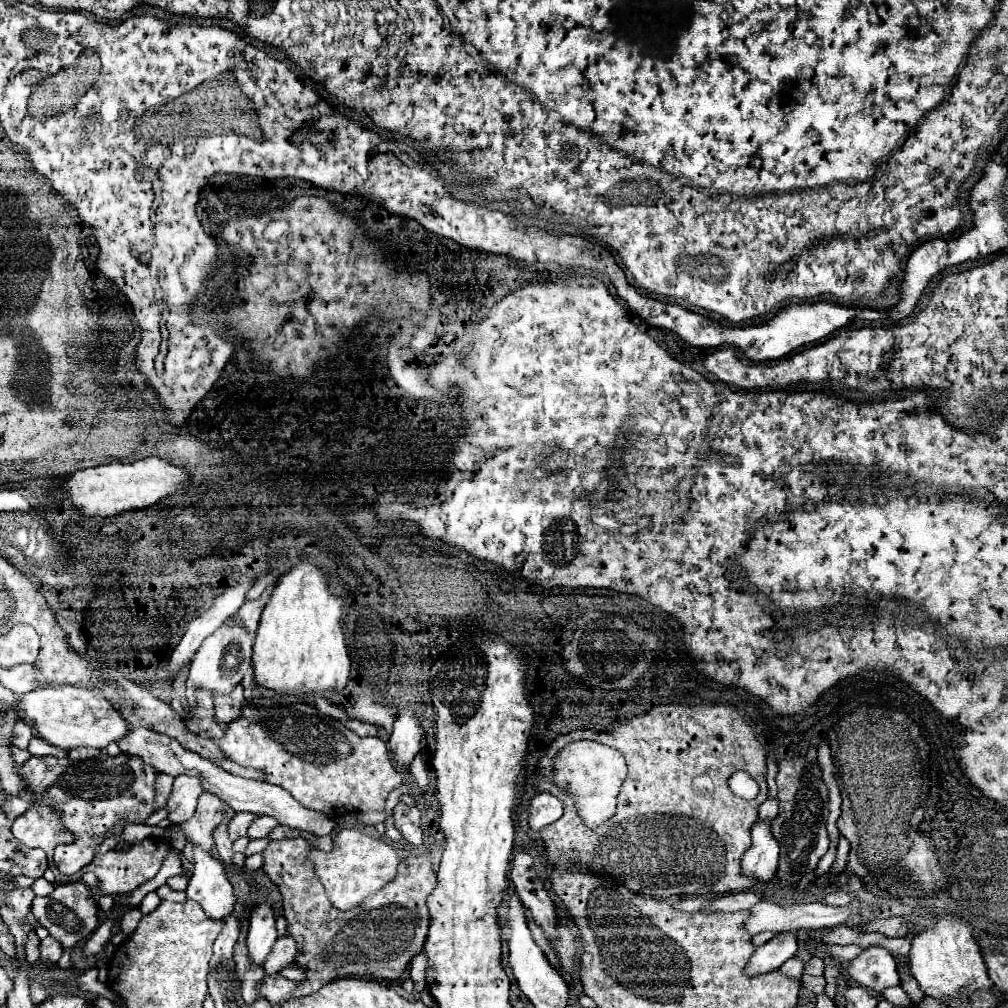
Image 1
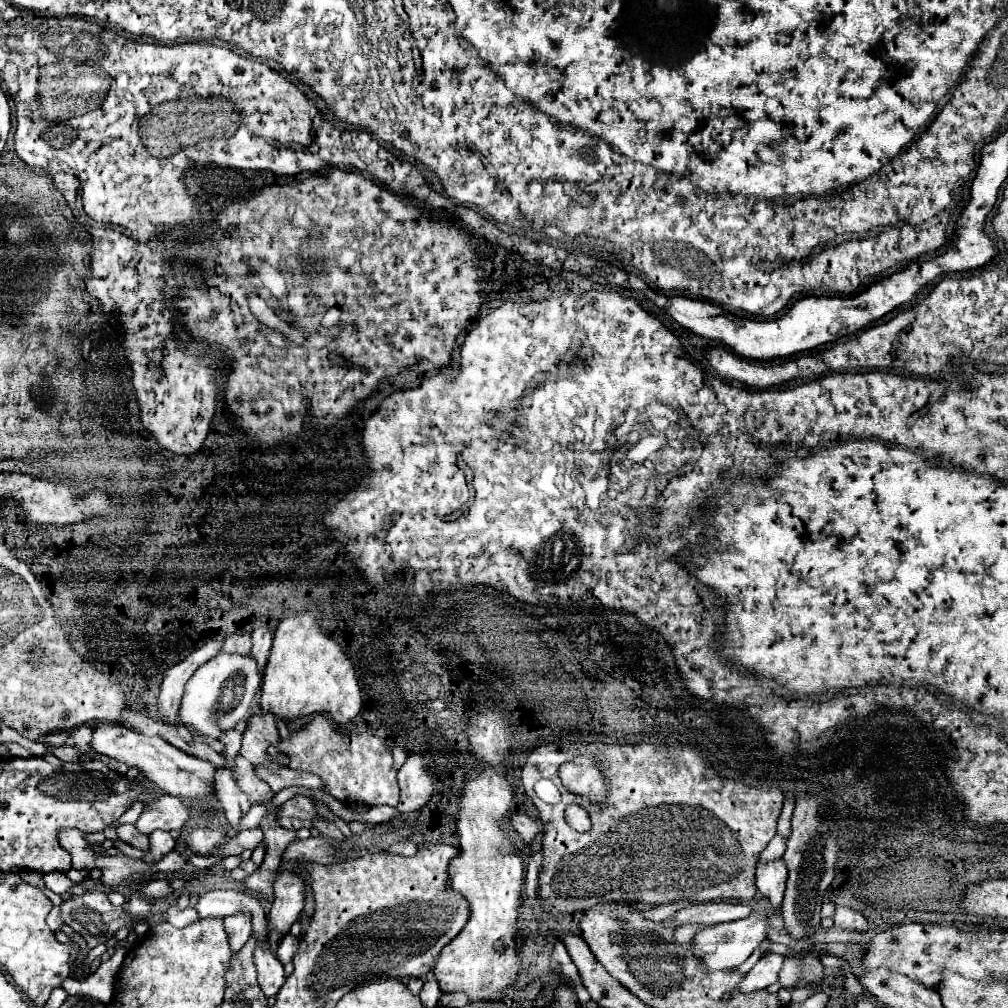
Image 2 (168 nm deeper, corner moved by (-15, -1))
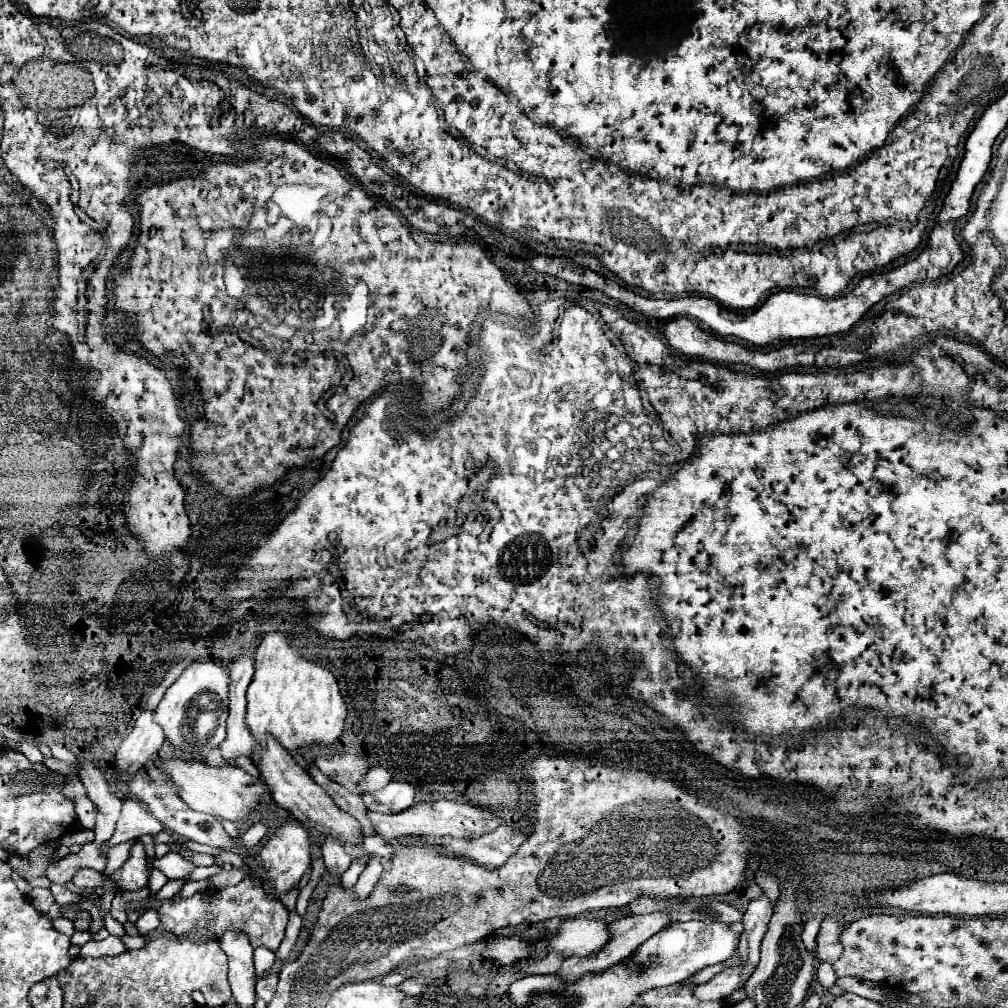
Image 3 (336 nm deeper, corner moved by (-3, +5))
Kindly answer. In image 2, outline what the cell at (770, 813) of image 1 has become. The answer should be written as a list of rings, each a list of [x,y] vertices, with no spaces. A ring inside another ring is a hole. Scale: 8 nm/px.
[[[776,834],[766,849],[760,854],[761,861],[772,861],[781,858],[786,849],[786,840]]]

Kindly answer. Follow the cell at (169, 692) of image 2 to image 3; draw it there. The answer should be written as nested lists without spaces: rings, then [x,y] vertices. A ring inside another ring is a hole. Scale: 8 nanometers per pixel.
[[[144,709],[133,731],[122,741],[115,756],[115,766],[130,770],[135,763],[143,763],[162,746],[165,736],[163,729],[154,722],[154,711]]]

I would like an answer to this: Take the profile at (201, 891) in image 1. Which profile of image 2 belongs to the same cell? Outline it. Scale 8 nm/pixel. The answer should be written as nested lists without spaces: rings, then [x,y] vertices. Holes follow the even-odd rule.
[[[238,913],[238,915],[226,917],[224,927],[226,927],[228,939],[230,939],[230,949],[232,951],[240,951],[240,947],[244,947],[244,943],[252,935],[252,923],[250,923],[248,913]]]

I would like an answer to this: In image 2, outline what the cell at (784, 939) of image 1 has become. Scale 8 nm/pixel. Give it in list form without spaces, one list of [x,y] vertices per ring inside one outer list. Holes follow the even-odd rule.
[[[766,953],[750,971],[748,975],[736,985],[738,993],[752,993],[758,989],[766,989],[768,985],[778,981],[778,971],[782,967],[784,957],[782,955],[774,955],[774,953]]]

